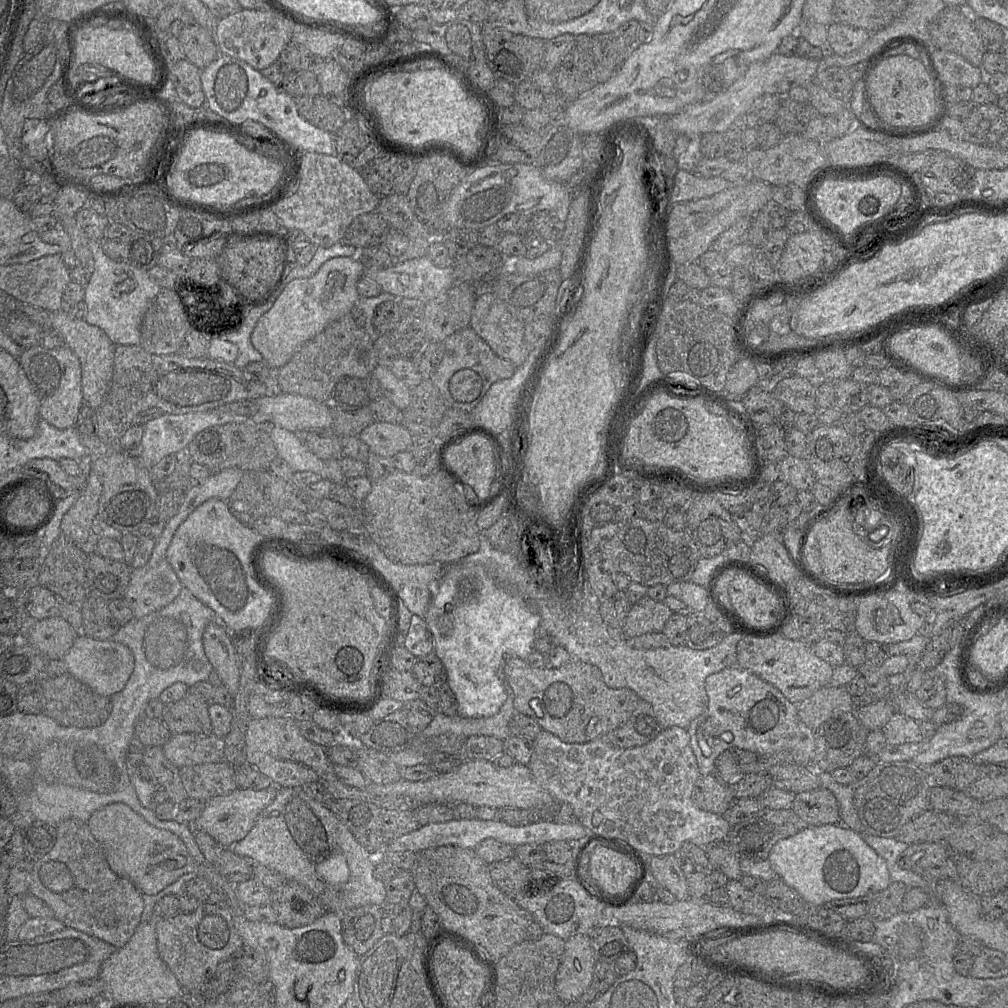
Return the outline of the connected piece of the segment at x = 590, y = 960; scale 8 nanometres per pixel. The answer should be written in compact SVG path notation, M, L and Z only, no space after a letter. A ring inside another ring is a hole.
M577 934L565 941L556 973L556 993L565 1003L577 1001L593 980L597 960L588 934Z

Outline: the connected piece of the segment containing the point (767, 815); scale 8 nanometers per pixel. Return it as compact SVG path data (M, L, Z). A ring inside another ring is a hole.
M762 809L731 826L725 842L739 859L766 860L778 841L794 836L804 827L792 809Z

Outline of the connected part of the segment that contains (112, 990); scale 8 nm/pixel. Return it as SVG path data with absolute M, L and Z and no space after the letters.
M140 922L129 941L117 948L101 965L98 978L103 982L102 999L105 1002L133 1001L144 1004L156 1004L179 996L185 991L179 984L175 975L161 959L155 931L155 922Z

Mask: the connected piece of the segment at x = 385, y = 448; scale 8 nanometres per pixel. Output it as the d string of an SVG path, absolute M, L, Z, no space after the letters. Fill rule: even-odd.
M375 421L358 437L367 444L371 454L391 458L402 451L409 451L412 434L401 423Z

